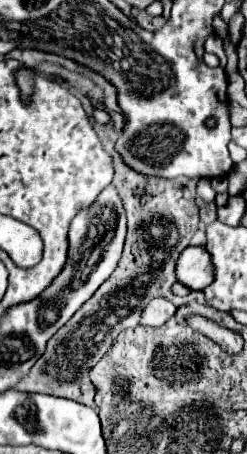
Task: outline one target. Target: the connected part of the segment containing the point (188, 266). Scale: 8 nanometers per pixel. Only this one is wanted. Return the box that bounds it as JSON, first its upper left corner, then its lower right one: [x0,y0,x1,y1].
[176,246,214,290]

